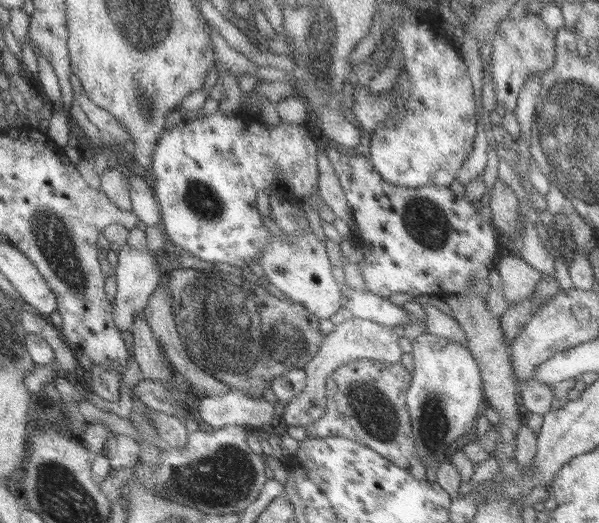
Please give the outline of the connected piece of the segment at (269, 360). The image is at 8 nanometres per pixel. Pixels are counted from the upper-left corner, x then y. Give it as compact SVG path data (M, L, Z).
M189 264L174 269L164 285L172 297L174 324L180 343L188 358L204 373L221 381L229 390L239 391L251 399L261 399L275 377L287 371L303 370L305 363L315 356L323 334L318 330L318 318L302 305L269 294L254 279L231 274L208 275L205 269L191 269Z

